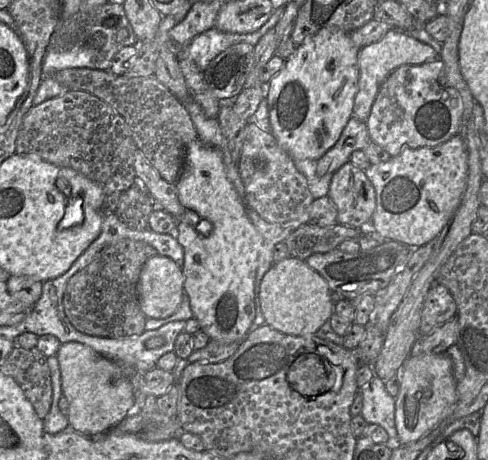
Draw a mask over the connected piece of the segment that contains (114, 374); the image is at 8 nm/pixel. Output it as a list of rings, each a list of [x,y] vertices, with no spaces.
[[[78,342],[61,344],[57,359],[61,375],[62,395],[69,404],[69,428],[87,437],[100,436],[124,420],[133,410],[133,384],[114,362],[89,346]]]

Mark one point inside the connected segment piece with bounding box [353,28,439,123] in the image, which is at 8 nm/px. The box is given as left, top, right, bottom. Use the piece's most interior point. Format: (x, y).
(376, 61)

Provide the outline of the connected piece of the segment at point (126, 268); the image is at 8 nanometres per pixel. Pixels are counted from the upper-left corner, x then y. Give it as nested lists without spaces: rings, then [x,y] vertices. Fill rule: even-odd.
[[[121,239],[104,247],[85,268],[67,282],[63,294],[65,316],[81,333],[102,338],[129,338],[145,331],[147,317],[140,308],[137,283],[145,262],[157,254],[142,241]]]

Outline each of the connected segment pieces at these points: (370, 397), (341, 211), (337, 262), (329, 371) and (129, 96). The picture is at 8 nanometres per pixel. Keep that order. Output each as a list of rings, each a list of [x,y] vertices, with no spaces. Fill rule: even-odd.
[[[377,376],[359,388],[362,397],[360,415],[368,424],[378,424],[384,428],[390,438],[390,444],[398,443],[395,426],[395,398],[386,388],[385,381]]]
[[[351,161],[332,176],[328,196],[337,209],[338,224],[361,231],[370,226],[376,208],[375,189],[365,171]]]
[[[384,240],[368,251],[346,253],[337,247],[326,253],[314,253],[305,262],[326,280],[331,291],[339,292],[344,299],[351,300],[362,294],[375,295],[386,287],[408,260],[411,252],[412,248],[404,244]]]
[[[307,353],[290,364],[286,379],[302,396],[315,397],[331,390],[335,373],[327,359],[317,353]]]
[[[67,68],[56,72],[52,79],[68,91],[87,92],[108,103],[125,120],[137,149],[159,175],[168,183],[177,182],[187,146],[198,138],[198,134],[182,102],[154,75],[128,78],[117,76],[109,70]]]

